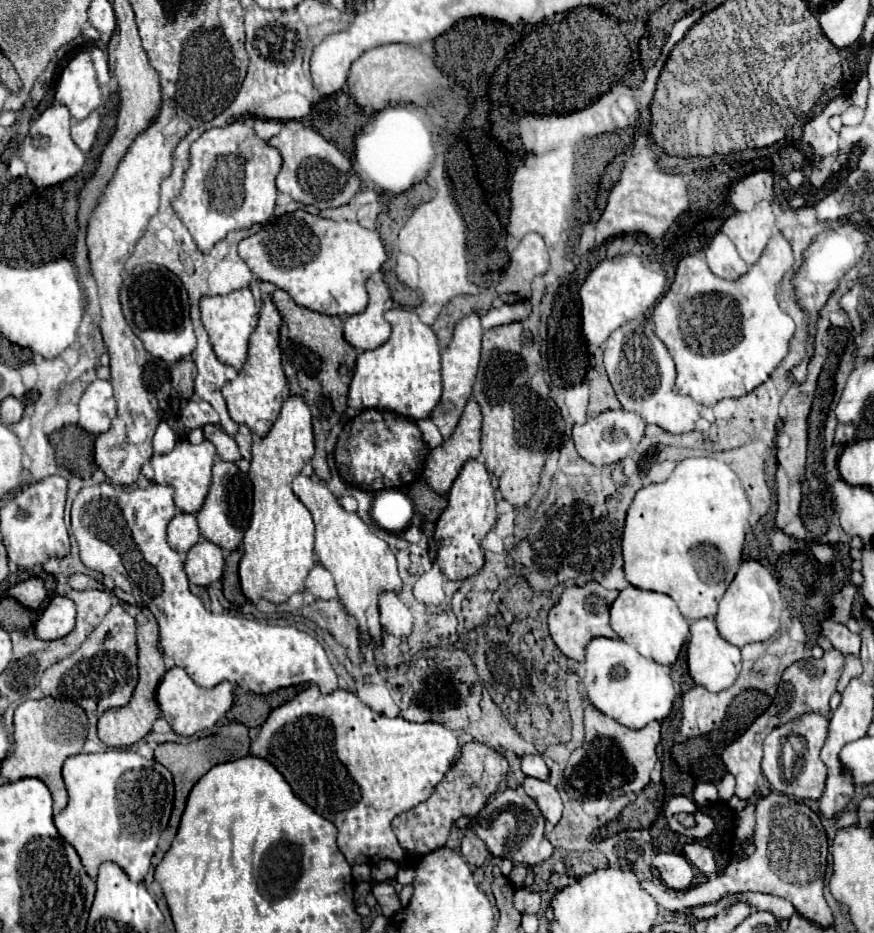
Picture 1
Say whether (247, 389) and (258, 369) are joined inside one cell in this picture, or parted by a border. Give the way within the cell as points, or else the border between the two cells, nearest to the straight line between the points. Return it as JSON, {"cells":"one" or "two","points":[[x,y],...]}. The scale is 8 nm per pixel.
{"cells":"one","points":[[253,385]]}

